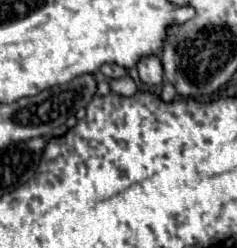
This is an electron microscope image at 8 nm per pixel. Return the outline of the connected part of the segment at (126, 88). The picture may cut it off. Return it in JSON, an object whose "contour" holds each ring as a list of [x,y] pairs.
{"contour":[[[124,77],[124,79],[110,81],[110,91],[116,93],[116,95],[134,95],[136,85],[134,85],[134,81],[130,77]]]}

